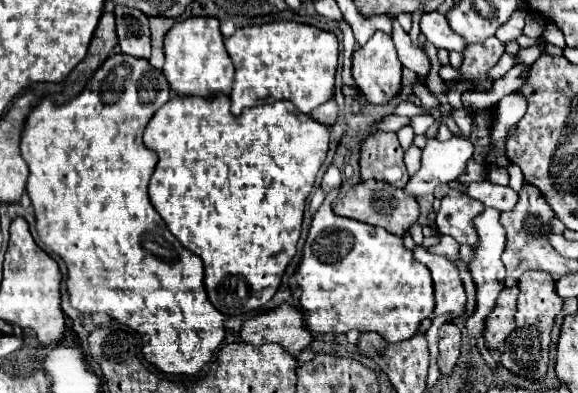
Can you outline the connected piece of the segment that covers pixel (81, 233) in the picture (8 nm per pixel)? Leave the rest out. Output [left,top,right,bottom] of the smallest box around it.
[21,54,225,376]

